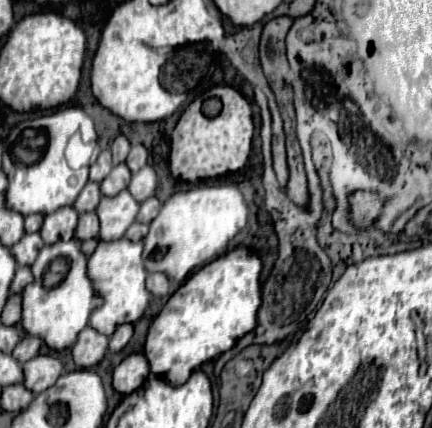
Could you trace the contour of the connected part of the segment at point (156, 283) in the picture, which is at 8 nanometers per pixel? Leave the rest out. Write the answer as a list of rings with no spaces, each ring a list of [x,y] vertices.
[[[150,273],[146,279],[146,289],[154,295],[154,297],[162,297],[168,293],[168,277],[162,273]]]

